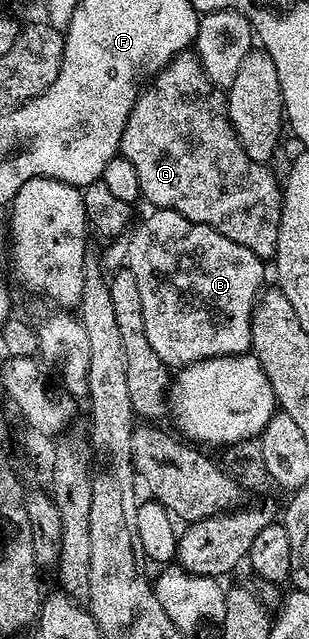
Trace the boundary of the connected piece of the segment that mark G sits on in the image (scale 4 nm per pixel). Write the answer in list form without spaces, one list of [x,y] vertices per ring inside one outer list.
[[[188,49],[174,55],[169,61],[169,65],[165,65],[165,69],[159,71],[159,74],[140,90],[137,101],[129,113],[129,121],[125,121],[125,133],[121,133],[119,154],[127,158],[133,165],[133,169],[137,169],[137,177],[141,181],[141,196],[144,200],[148,199],[152,203],[150,205],[152,208],[181,213],[181,217],[185,217],[194,223],[209,225],[213,229],[217,229],[217,233],[229,237],[229,241],[237,241],[237,245],[245,245],[245,249],[257,253],[259,259],[264,261],[274,260],[275,250],[277,249],[277,229],[279,228],[281,209],[283,208],[283,189],[280,180],[275,180],[274,173],[270,171],[272,168],[268,164],[253,161],[245,153],[241,141],[235,136],[231,119],[227,115],[227,96],[220,88],[209,81],[199,56],[195,54],[194,50]]]

